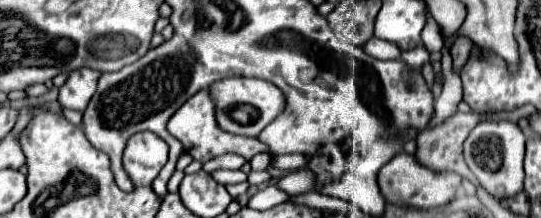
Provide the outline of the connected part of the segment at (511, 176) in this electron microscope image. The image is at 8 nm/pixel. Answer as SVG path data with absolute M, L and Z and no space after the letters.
M507 119L497 121L481 121L467 137L465 161L467 167L475 173L479 183L495 197L505 199L523 191L523 155L525 155L525 135L517 127L517 123Z

